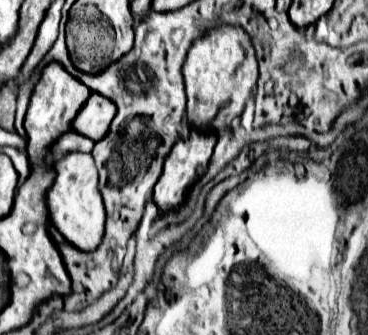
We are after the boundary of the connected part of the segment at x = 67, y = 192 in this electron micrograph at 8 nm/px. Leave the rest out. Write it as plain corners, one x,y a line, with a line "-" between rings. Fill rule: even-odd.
69,152
61,160
53,162
55,180
47,190
47,210
53,226
77,248
95,250
103,236
105,208
97,188
97,168
91,154

